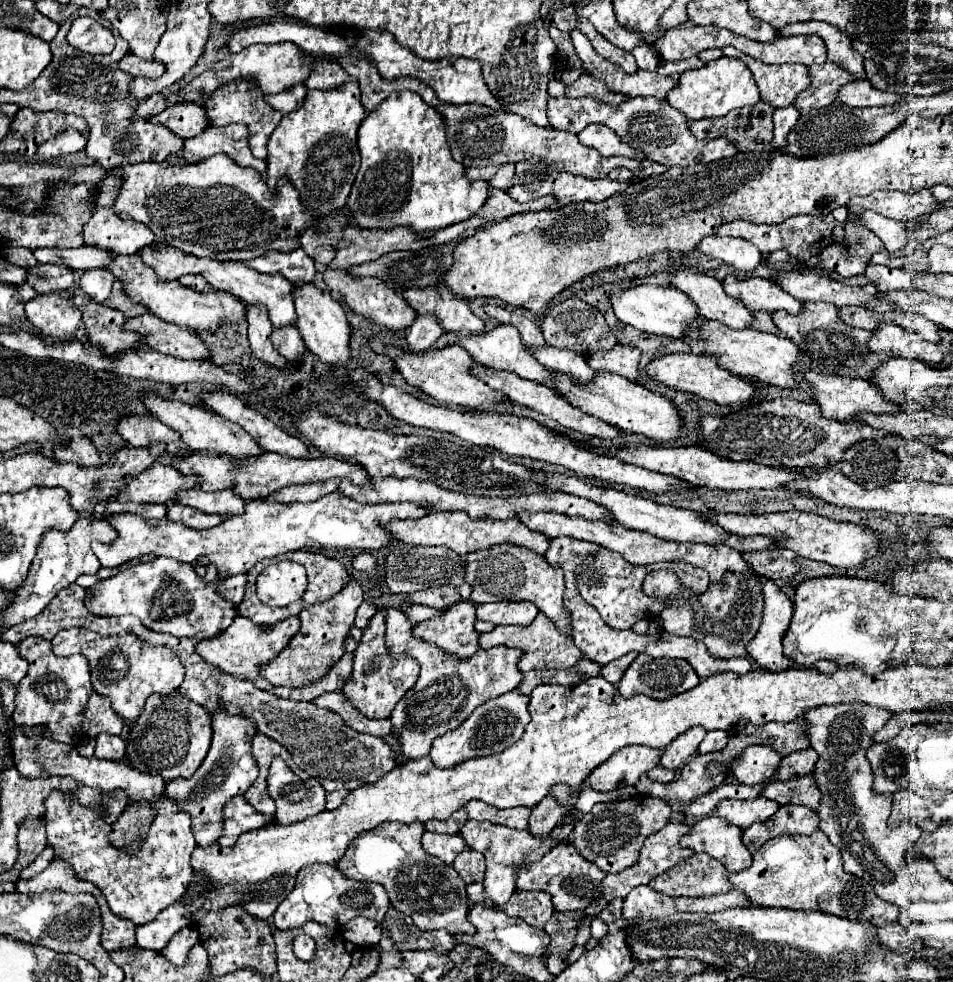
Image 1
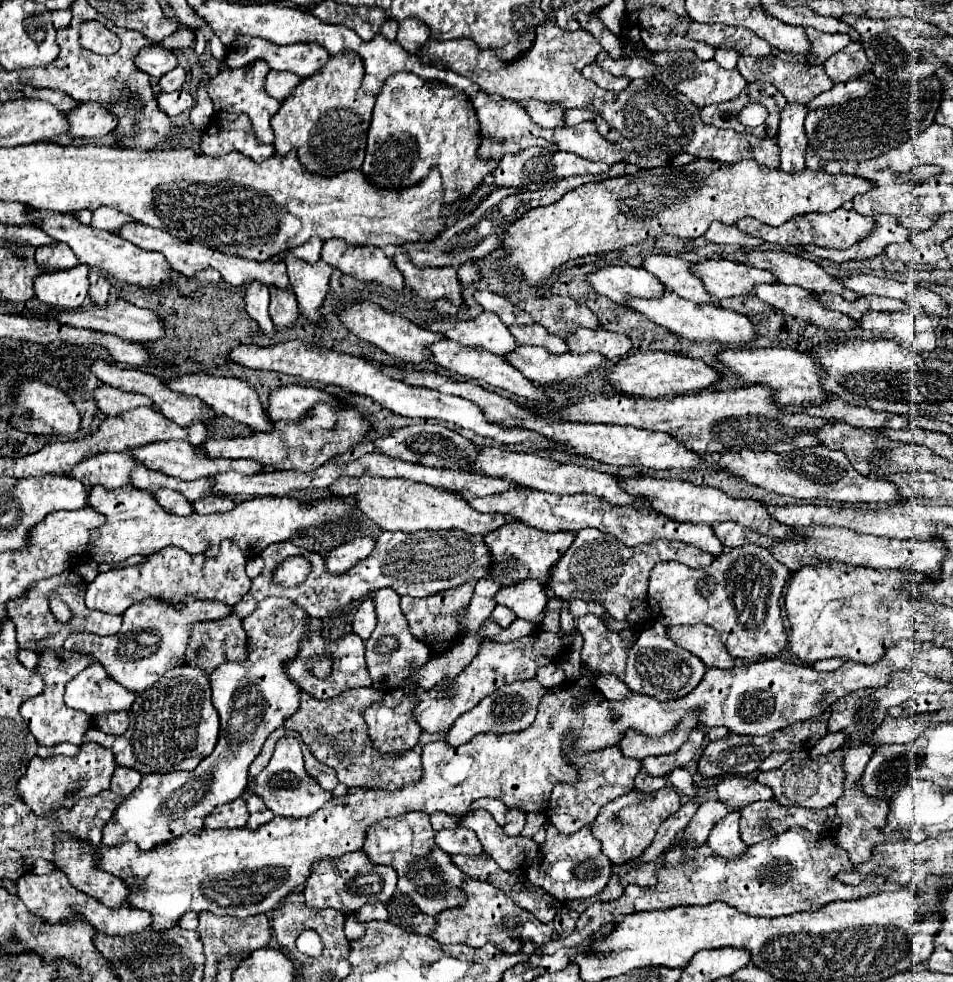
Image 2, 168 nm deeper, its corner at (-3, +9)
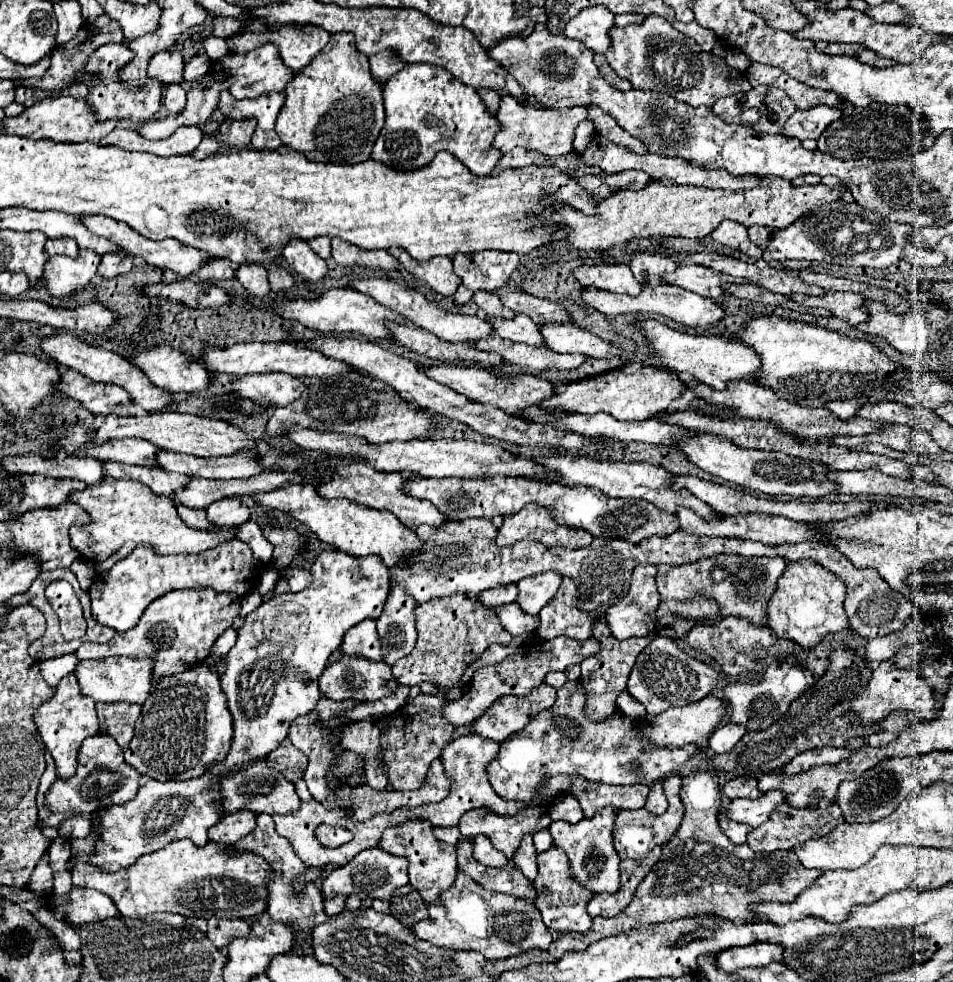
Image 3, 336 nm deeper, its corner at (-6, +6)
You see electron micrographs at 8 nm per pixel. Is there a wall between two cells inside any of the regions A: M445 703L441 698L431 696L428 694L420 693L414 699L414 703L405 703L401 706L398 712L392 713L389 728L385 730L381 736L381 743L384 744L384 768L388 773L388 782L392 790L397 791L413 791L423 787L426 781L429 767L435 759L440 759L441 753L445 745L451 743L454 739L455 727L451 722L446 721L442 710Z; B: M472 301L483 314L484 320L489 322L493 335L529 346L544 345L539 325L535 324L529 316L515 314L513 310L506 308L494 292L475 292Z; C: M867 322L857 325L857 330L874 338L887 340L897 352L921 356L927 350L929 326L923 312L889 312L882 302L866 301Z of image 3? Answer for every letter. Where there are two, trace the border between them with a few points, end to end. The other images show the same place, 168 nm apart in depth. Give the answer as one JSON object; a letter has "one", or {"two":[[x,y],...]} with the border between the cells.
{"A":"one","B":{"two":[[483,315],[488,314],[505,318],[515,315]]},"C":"one"}

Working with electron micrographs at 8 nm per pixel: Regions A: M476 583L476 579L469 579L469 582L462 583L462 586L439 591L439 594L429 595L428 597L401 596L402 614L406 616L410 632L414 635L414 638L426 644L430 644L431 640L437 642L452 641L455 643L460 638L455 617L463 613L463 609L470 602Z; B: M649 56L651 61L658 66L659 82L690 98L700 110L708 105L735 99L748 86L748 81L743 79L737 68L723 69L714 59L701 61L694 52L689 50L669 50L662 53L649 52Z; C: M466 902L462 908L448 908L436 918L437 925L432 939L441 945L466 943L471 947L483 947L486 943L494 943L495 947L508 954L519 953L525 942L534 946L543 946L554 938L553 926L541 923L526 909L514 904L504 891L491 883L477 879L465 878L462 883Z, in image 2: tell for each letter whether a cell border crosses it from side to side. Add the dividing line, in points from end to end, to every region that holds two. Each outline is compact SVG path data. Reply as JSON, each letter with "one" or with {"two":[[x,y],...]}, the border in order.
{"A":"one","B":"one","C":"one"}

